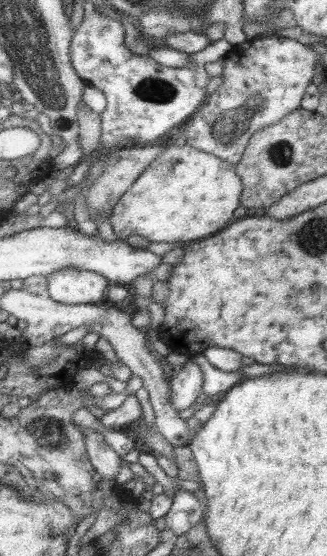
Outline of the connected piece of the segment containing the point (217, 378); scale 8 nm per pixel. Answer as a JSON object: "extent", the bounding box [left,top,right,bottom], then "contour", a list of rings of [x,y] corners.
{"extent":[191,353,245,398],"contour":[[[202,353],[195,355],[195,357],[191,357],[191,360],[197,363],[197,366],[201,368],[203,374],[202,398],[211,397],[218,392],[231,390],[235,384],[239,384],[239,382],[245,379],[245,377],[240,374],[240,370],[221,372],[213,368]]]}

